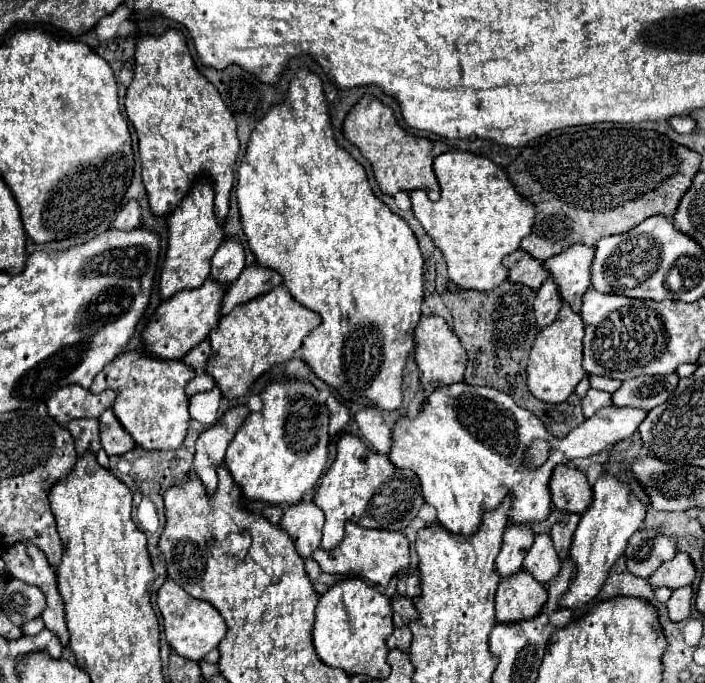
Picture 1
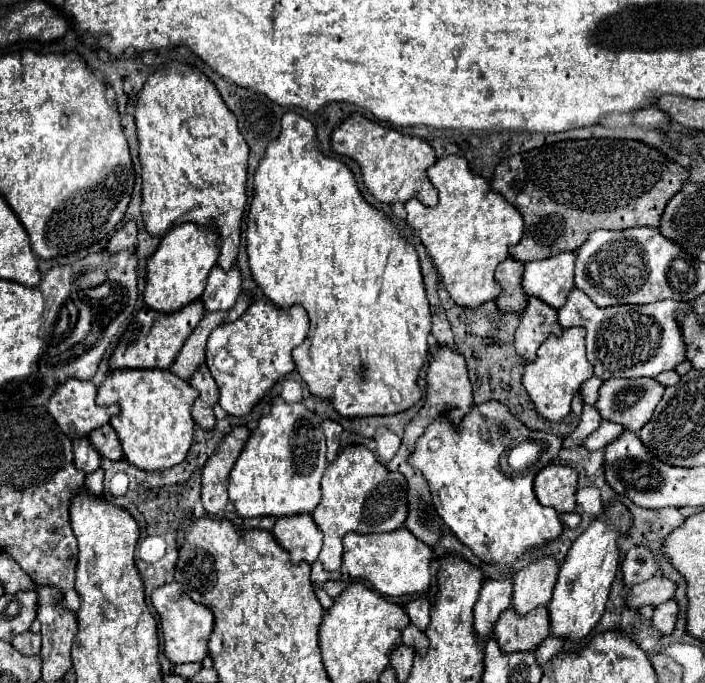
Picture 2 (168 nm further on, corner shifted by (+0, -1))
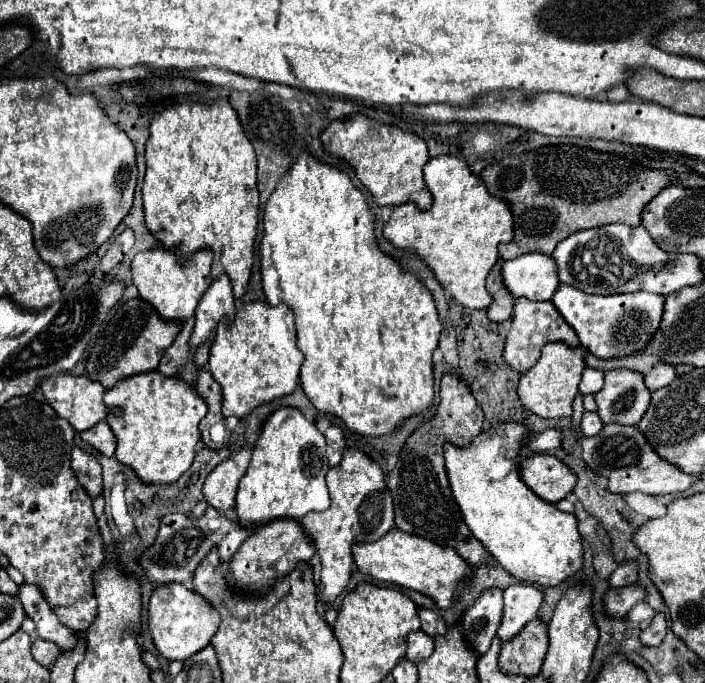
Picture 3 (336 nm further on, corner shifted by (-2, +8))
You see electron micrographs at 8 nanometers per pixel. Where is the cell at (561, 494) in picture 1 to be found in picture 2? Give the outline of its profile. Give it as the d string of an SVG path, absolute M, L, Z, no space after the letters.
M546 465L534 479L534 493L544 507L554 507L558 513L570 513L576 509L576 483L578 473L568 465Z

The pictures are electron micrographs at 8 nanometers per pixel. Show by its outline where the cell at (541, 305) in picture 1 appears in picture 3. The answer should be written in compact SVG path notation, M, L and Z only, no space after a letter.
M518 298L514 304L514 314L512 314L512 328L508 332L506 338L506 346L504 346L504 360L518 372L526 372L530 370L538 358L540 358L540 350L544 344L548 342L564 342L568 346L578 346L578 336L574 334L574 330L566 324L566 320L558 314L556 306L552 302L532 302L528 298Z

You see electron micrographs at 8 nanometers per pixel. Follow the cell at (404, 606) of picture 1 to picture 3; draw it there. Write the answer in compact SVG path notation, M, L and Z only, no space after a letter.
M422 630L410 632L406 642L408 642L406 658L410 658L412 662L420 662L420 660L428 658L434 652L434 640L426 632L422 632Z

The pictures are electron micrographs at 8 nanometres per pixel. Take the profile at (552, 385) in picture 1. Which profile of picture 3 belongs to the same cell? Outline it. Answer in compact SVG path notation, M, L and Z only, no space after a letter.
M550 342L542 348L540 360L526 374L520 376L518 394L522 404L542 418L566 418L572 416L572 400L578 394L578 384L582 378L582 370L586 368L584 356L588 348L576 346L570 348L564 342Z

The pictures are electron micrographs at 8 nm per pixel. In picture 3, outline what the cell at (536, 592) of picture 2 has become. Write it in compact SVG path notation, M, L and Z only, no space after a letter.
M516 584L504 590L504 618L498 628L498 638L502 642L514 638L518 630L536 618L544 602L544 592L528 584Z

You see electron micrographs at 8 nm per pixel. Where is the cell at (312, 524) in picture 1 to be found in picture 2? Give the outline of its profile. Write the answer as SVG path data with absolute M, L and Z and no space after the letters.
M310 515L276 519L272 535L278 545L290 553L290 561L294 565L314 563L322 549L322 535Z

